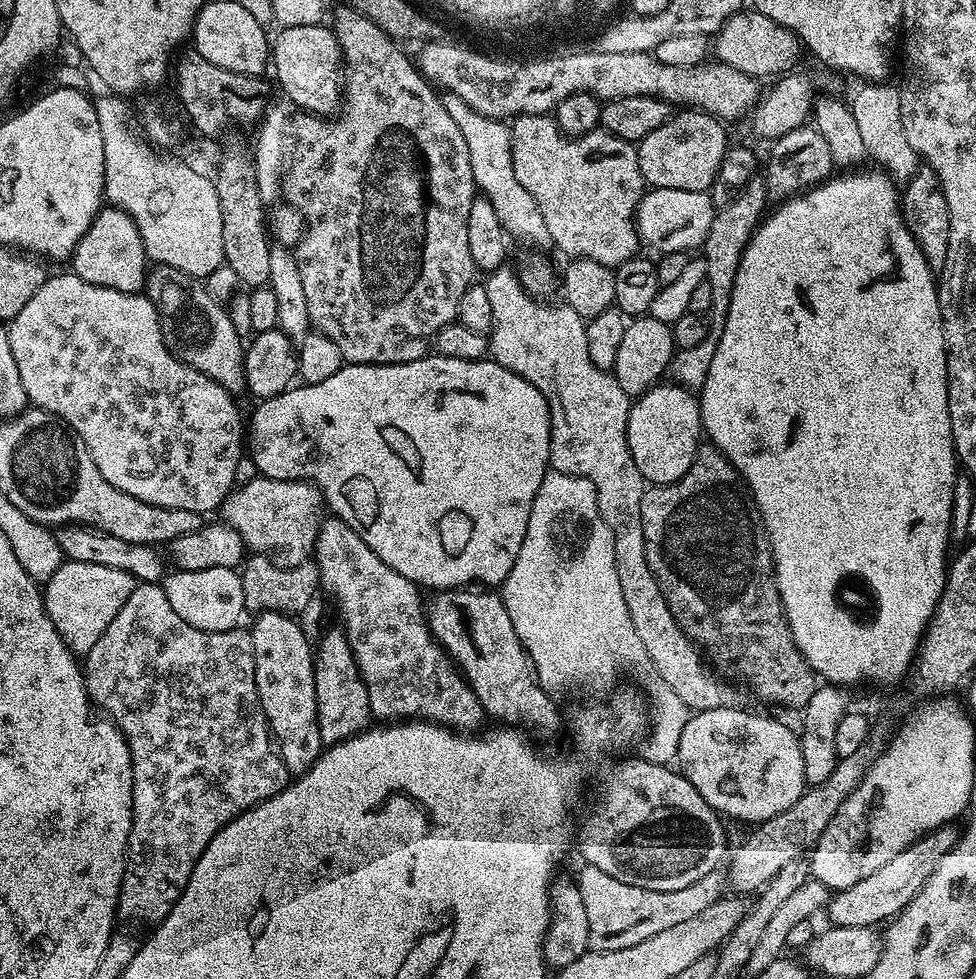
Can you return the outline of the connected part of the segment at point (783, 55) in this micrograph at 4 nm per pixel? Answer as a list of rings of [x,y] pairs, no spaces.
[[[755,10],[736,12],[714,36],[714,56],[719,63],[757,78],[776,78],[791,73],[797,67],[795,64],[800,60],[800,52],[802,45],[795,34],[778,26],[774,18],[766,18],[766,14]]]

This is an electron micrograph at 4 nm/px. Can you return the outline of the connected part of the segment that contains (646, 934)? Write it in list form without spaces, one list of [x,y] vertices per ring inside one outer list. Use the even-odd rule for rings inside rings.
[[[584,864],[581,869],[578,883],[582,906],[586,906],[586,922],[590,926],[588,946],[594,952],[638,946],[638,942],[646,942],[646,938],[654,938],[654,934],[662,934],[662,930],[670,930],[670,926],[678,926],[678,922],[687,922],[694,914],[702,914],[706,906],[718,899],[712,878],[699,880],[682,890],[655,892],[618,882],[618,878],[610,878],[610,874],[602,874],[602,870],[589,864]]]

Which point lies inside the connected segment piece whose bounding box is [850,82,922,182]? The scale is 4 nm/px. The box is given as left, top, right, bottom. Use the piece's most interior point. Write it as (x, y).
(876, 107)

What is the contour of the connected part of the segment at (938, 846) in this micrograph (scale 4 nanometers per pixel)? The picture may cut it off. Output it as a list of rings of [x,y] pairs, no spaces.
[[[945,826],[929,832],[928,835],[915,840],[909,848],[902,850],[902,854],[890,858],[890,862],[886,862],[882,870],[870,874],[870,878],[858,882],[845,892],[836,892],[826,905],[827,923],[837,928],[842,926],[876,928],[880,923],[883,925],[891,921],[920,893],[922,886],[926,886],[938,862],[942,862],[944,855],[955,846],[958,832],[954,829],[955,827]]]

